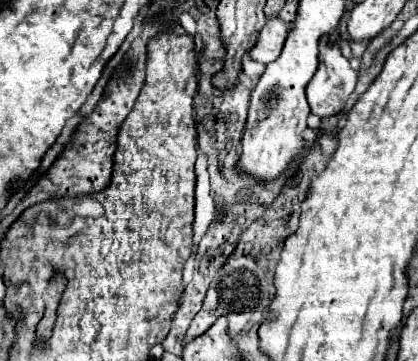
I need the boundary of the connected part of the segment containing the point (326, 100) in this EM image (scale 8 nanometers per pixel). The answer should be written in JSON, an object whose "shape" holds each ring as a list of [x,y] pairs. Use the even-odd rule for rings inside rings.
{"shape":[[[323,45],[319,55],[319,69],[307,85],[307,101],[311,113],[317,117],[337,115],[347,97],[353,93],[357,73],[341,55],[339,45]]]}

